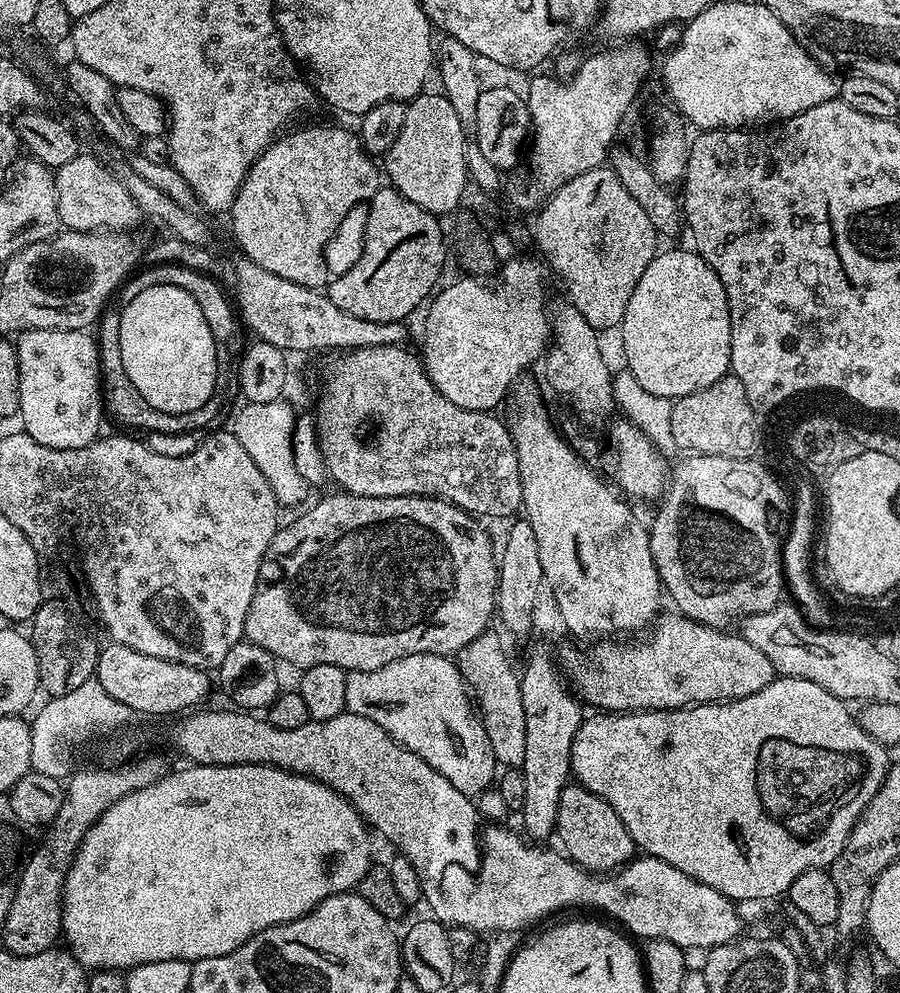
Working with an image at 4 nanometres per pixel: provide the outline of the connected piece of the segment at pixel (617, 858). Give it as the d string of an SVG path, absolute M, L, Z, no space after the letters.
M575 782L566 785L562 790L562 798L558 798L555 835L560 836L559 847L568 859L585 872L593 874L611 874L623 868L638 852L622 818L614 814L605 800L598 798L593 792L587 792L581 784Z

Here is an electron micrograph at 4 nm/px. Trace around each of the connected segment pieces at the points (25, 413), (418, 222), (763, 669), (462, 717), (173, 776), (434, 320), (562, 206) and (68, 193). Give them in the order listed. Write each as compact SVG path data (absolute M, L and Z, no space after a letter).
M52 327L21 331L15 337L21 379L18 420L24 423L23 431L42 446L78 450L101 435L100 419L106 416L106 408L102 403L99 349L97 341L88 335L87 331L59 332Z
M391 186L377 188L371 200L367 201L367 208L368 221L364 224L364 245L360 248L360 257L337 280L335 277L327 285L326 295L332 299L334 306L342 306L342 310L346 310L346 314L354 314L354 318L366 318L370 322L407 321L407 316L420 303L423 305L437 287L436 279L444 264L444 232L440 229L441 221L432 213L414 206L414 202L410 202Z
M661 615L655 621L652 637L641 648L619 648L616 642L600 642L593 647L597 648L592 660L585 664L570 661L566 676L575 695L585 705L593 704L593 709L608 714L650 712L741 700L758 694L777 675L770 658L750 646L743 635L731 636L731 631L711 628L689 616L671 615Z
M434 654L403 656L373 672L349 671L348 677L346 678L347 711L353 712L354 714L362 714L362 718L370 718L370 722L378 722L378 726L382 726L382 730L386 730L386 734L390 734L390 738L394 738L394 742L403 744L405 748L410 749L414 754L418 754L418 758L422 758L422 762L434 766L434 770L438 770L438 774L445 776L453 786L458 786L458 790L462 790L462 794L476 798L480 793L493 787L494 781L498 776L498 765L494 758L494 750L490 750L490 738L486 738L483 719L477 715L474 708L474 713L472 713L471 707L473 708L473 705L470 703L470 692L460 676L459 667L447 656L435 656Z
M192 764L191 766L184 767L188 768L180 768L177 772L176 769L169 771L168 775L163 776L158 782L154 782L150 786L142 786L140 790L134 790L130 794L123 796L122 799L115 800L96 819L88 833L84 835L80 843L80 849L76 852L76 857L72 860L72 865L68 867L68 874L64 879L64 909L62 910L62 922L64 926L62 936L65 941L68 939L68 944L66 944L67 951L71 952L73 958L86 970L127 970L136 968L139 964L145 964L146 962L166 962L167 960L195 962L202 958L225 956L234 950L238 950L238 946L242 946L242 942L246 942L254 934L258 934L275 924L285 924L291 920L297 920L299 916L305 916L308 912L312 911L314 906L321 904L326 898L330 898L334 894L353 891L360 881L364 879L368 869L373 867L372 844L368 841L368 835L370 835L368 825L365 824L364 819L354 810L352 803L330 786L313 780L311 776L299 776L297 772L287 772L269 764Z
M539 259L536 260L508 260L505 264L503 261L503 263L499 265L498 275L495 277L495 279L497 278L496 284L487 284L489 281L484 278L456 280L453 284L446 285L444 289L441 287L439 291L431 297L430 303L427 305L427 308L429 307L428 313L424 316L424 352L422 351L424 369L432 385L442 394L442 398L450 398L450 402L454 402L454 406L462 406L471 412L492 412L496 410L499 404L501 407L501 405L505 403L512 385L527 373L524 371L526 371L536 359L537 363L537 361L545 355L546 345L550 340L550 312L547 307L544 309L544 283L547 282L549 273L546 271L545 265L541 263Z
M601 166L570 178L544 201L534 219L534 244L536 240L547 267L560 275L570 303L592 328L619 326L638 278L658 255L658 234L646 218L646 210L618 182L618 174L611 167Z
M81 154L70 158L70 162L66 162L66 166L55 169L55 174L58 214L60 215L60 223L65 229L73 232L107 230L113 233L127 233L139 220L142 220L140 207L134 202L134 198L130 198L130 190L126 190L119 175L115 171L112 173L106 165L95 160L94 157Z

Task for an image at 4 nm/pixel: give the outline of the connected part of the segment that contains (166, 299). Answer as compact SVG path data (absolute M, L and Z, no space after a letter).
M151 286L119 309L121 320L122 366L136 390L156 410L185 414L206 405L216 393L216 343L194 298L178 286Z

